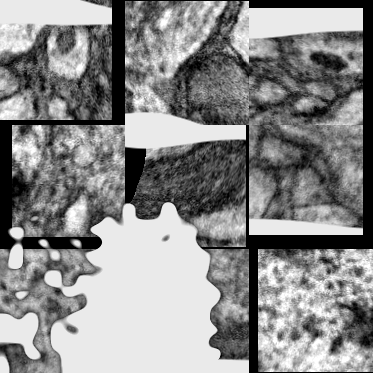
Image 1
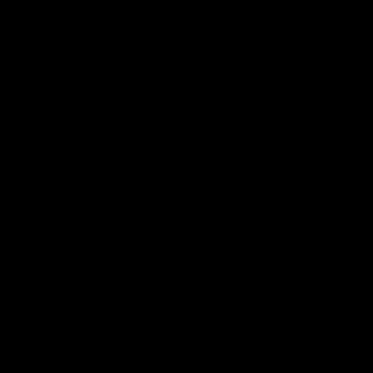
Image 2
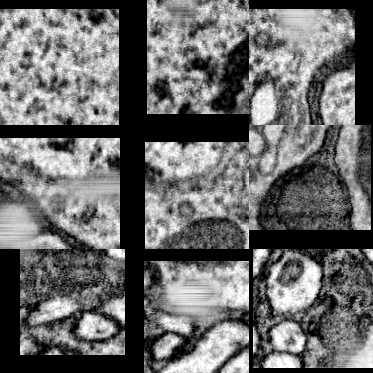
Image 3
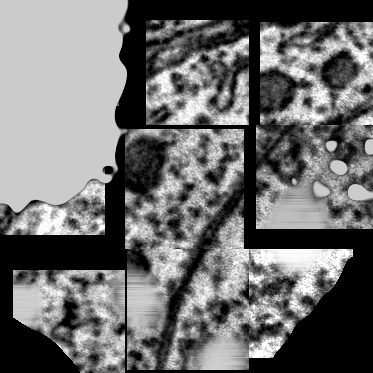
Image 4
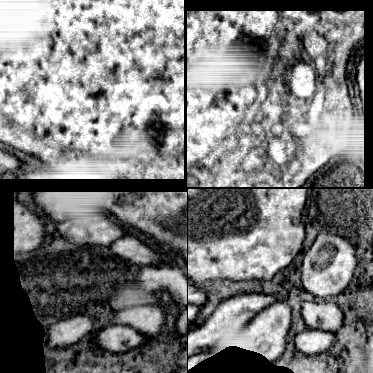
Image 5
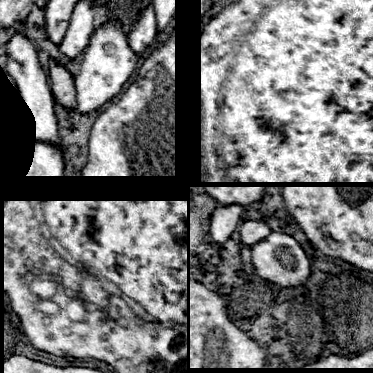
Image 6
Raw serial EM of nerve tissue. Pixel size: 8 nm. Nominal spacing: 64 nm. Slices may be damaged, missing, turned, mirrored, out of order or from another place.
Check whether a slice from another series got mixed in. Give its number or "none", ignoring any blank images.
4

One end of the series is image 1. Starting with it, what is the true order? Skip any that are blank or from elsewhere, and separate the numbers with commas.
1, 3, 5, 6

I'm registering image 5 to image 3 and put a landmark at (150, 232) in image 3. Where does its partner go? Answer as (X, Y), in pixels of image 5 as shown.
(179, 200)

